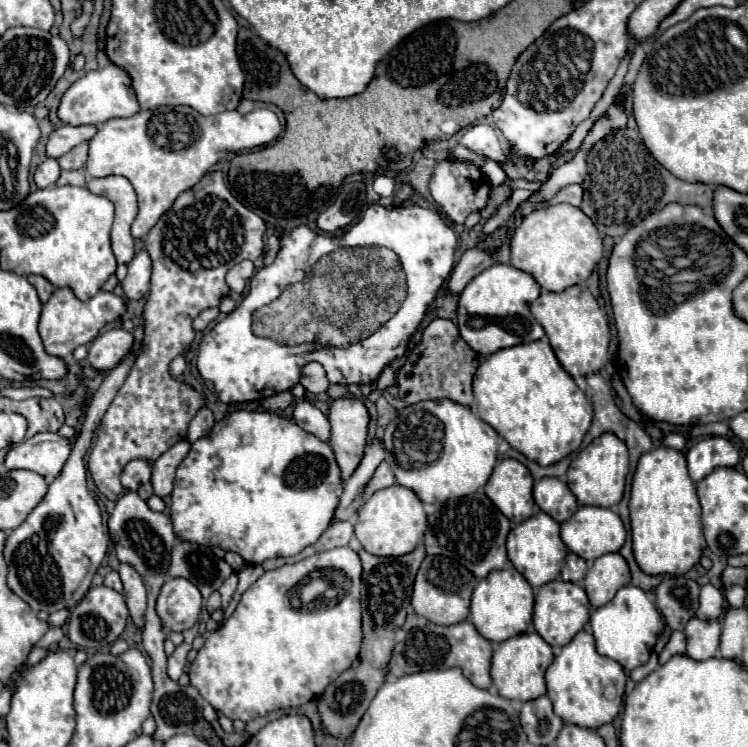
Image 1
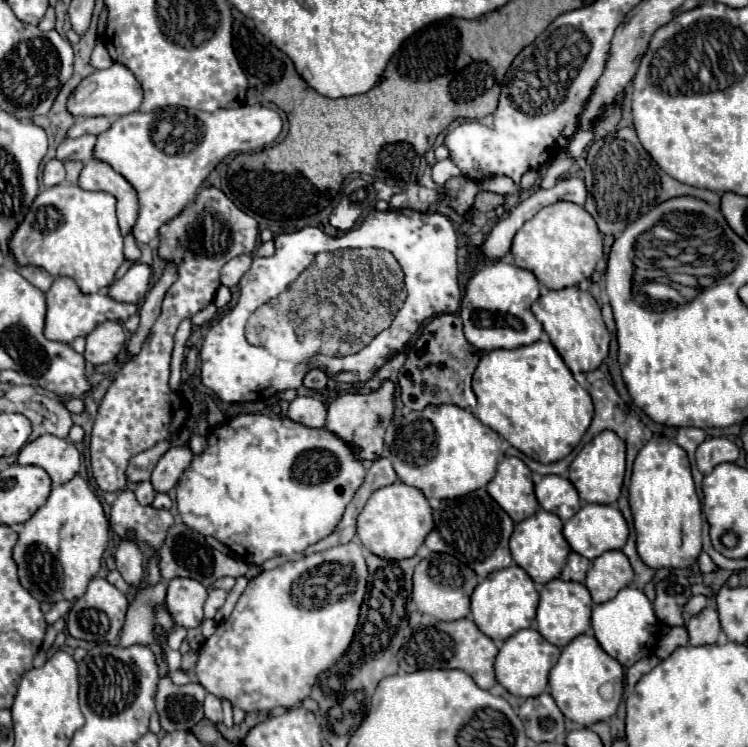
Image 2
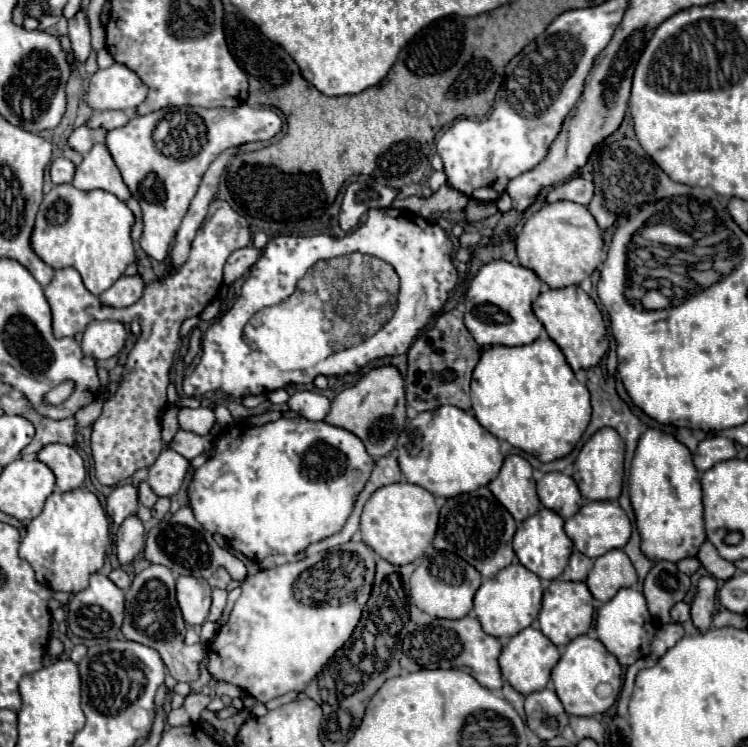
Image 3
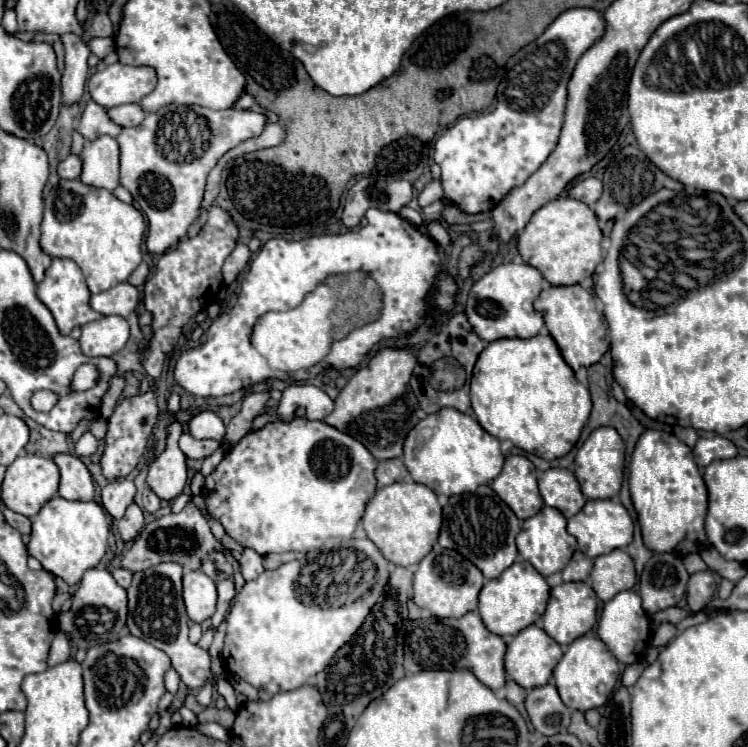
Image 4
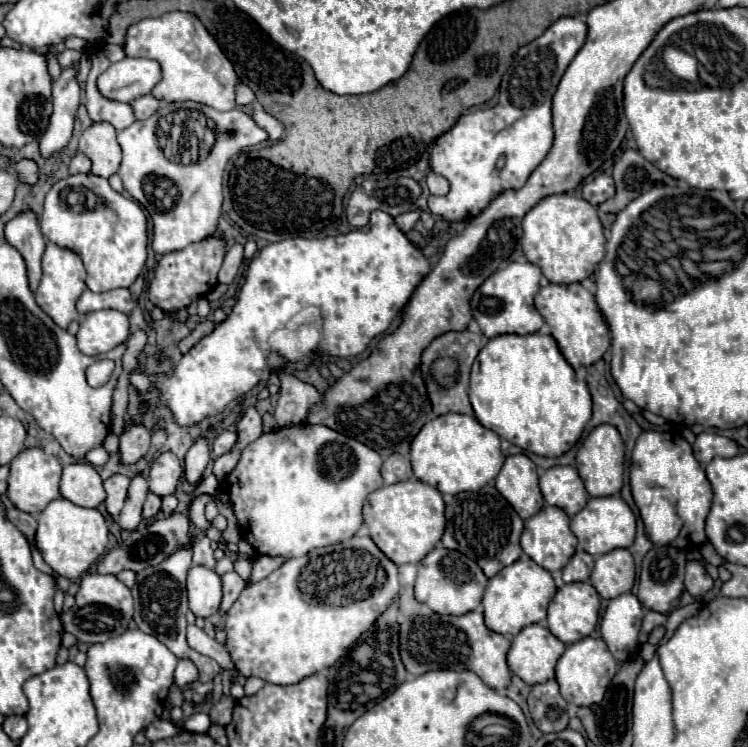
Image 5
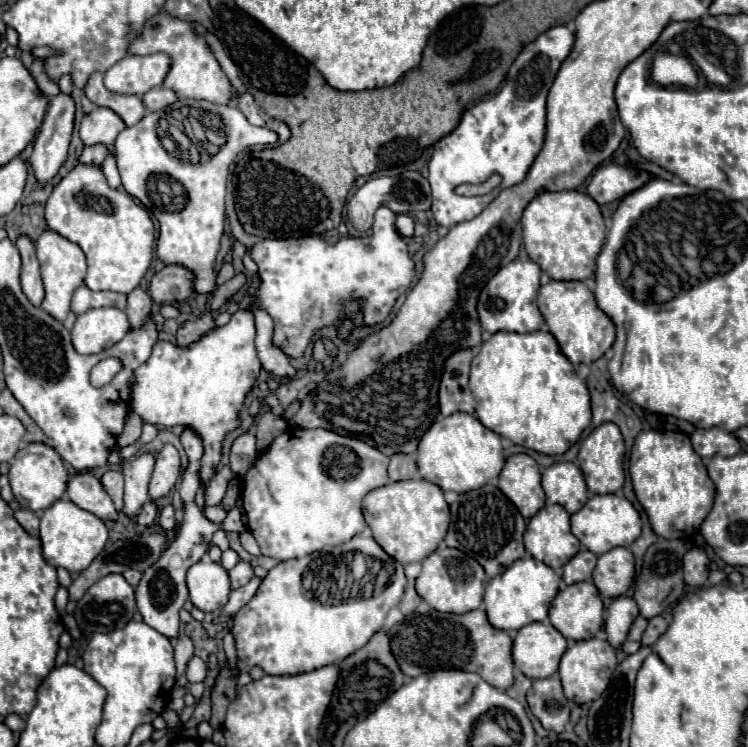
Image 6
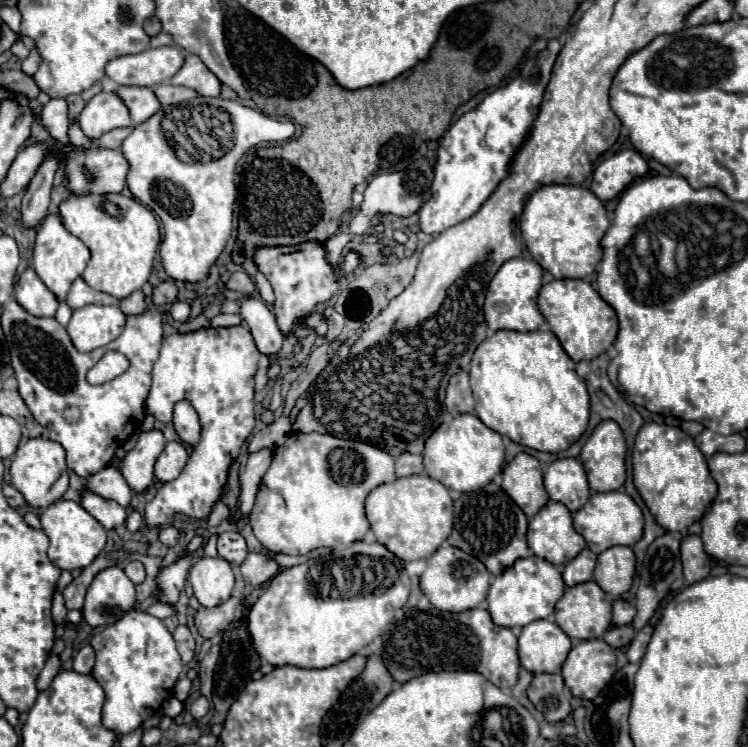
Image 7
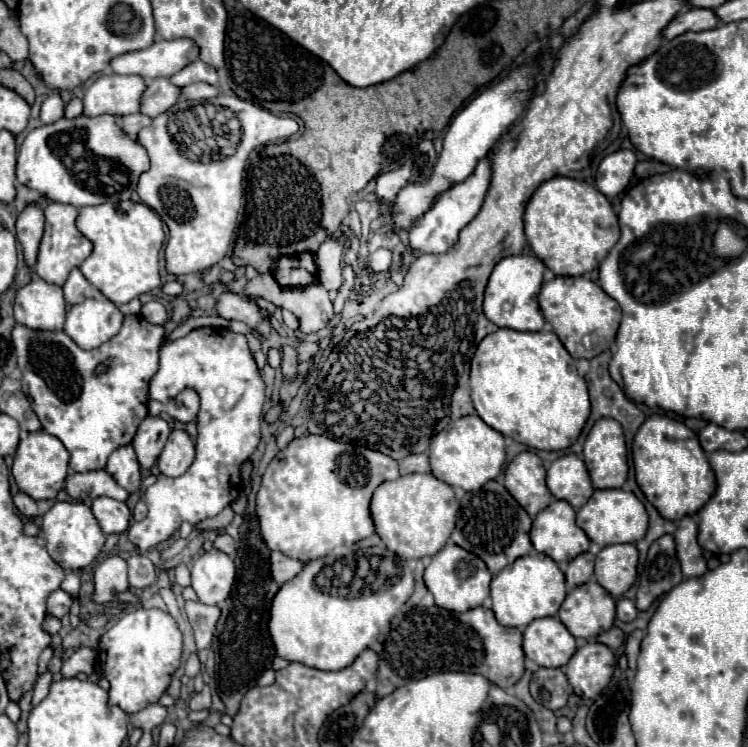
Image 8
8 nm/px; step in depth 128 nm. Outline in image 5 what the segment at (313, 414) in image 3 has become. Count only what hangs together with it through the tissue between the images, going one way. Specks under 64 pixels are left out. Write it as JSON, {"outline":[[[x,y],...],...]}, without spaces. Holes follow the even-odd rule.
{"outline":[[[276,370],[282,386],[280,386],[280,398],[274,408],[274,418],[278,426],[296,426],[302,424],[310,412],[312,406],[322,404],[322,394],[302,380],[298,380],[292,374],[286,374],[284,370]]]}

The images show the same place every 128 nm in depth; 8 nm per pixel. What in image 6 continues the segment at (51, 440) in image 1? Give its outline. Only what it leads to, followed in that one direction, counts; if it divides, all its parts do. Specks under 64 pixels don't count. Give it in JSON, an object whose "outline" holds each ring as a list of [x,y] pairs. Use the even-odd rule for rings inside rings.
{"outline":[[[78,472],[78,474],[70,476],[66,494],[76,506],[96,514],[102,520],[118,518],[118,512],[114,510],[112,500],[108,498],[102,482],[92,472]]]}

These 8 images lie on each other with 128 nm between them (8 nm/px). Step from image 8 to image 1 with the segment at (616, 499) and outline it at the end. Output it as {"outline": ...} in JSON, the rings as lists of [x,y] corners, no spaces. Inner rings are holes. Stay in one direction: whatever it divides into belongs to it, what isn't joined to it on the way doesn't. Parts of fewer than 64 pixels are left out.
{"outline":[[[580,506],[576,514],[562,524],[562,540],[564,544],[584,560],[596,560],[608,552],[618,552],[626,540],[626,528],[616,512],[610,508],[596,506]]]}

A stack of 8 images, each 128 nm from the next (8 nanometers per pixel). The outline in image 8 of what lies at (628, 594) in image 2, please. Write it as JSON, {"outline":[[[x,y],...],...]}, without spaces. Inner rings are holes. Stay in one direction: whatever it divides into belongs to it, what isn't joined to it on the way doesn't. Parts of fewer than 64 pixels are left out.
{"outline":[[[620,598],[618,600],[618,604],[616,604],[616,616],[618,616],[618,620],[632,622],[636,618],[636,614],[638,614],[638,610],[636,610],[636,606],[634,606],[632,600],[628,600],[628,598]]]}

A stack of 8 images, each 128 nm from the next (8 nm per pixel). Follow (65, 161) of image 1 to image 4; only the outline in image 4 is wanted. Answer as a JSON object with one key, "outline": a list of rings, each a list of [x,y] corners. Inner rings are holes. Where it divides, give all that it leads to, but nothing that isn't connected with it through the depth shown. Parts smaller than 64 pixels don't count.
{"outline":[[[88,102],[80,122],[78,122],[78,128],[76,128],[86,140],[96,140],[98,136],[102,134],[108,134],[108,136],[116,136],[120,132],[120,126],[116,126],[114,122],[108,122],[108,116],[106,116],[106,108],[98,106],[96,102]]]}

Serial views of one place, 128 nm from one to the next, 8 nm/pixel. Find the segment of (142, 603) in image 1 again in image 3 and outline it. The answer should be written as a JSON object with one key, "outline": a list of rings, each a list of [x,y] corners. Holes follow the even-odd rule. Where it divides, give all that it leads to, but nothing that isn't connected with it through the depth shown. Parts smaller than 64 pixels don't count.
{"outline":[[[138,516],[126,518],[116,534],[116,556],[122,566],[134,562],[134,558],[144,550],[144,526]]]}

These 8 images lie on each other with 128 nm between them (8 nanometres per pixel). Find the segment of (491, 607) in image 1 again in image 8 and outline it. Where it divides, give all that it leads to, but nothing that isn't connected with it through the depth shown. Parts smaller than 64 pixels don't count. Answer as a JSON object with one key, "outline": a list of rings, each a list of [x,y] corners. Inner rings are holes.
{"outline":[[[544,554],[518,558],[512,566],[506,566],[500,574],[492,578],[490,598],[492,612],[502,626],[528,626],[536,618],[554,616],[566,596],[566,582],[562,570]]]}

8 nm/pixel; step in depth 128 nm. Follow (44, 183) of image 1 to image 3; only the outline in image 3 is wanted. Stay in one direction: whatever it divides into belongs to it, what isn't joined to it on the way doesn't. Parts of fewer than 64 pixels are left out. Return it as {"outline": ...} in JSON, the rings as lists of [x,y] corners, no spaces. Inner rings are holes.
{"outline":[[[56,158],[52,164],[50,164],[50,180],[52,184],[66,184],[66,182],[72,182],[74,178],[74,164],[66,158]]]}

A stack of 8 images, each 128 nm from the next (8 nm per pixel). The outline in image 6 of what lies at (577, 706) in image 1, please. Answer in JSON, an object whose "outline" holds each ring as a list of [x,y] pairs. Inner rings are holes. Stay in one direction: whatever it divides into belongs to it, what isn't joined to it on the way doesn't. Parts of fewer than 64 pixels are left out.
{"outline":[[[590,638],[590,640],[580,640],[576,642],[572,648],[568,648],[560,660],[560,680],[564,686],[564,696],[576,704],[590,704],[596,698],[600,698],[600,694],[606,690],[612,672],[616,668],[618,660],[616,660],[616,652],[614,648],[600,638]]]}

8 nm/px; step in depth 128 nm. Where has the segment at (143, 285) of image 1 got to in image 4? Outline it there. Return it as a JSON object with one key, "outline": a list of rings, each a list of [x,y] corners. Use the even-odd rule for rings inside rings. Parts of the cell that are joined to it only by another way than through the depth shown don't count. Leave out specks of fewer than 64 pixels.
{"outline":[[[122,282],[122,284],[116,284],[114,288],[106,290],[106,292],[100,292],[100,294],[94,294],[90,298],[90,306],[100,312],[100,314],[118,314],[122,318],[128,318],[128,314],[132,314],[136,310],[140,302],[140,292],[136,286],[128,284],[128,282]]]}

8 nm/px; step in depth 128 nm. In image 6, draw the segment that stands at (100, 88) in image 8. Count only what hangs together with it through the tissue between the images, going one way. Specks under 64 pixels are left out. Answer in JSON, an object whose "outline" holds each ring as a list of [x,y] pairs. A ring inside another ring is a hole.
{"outline":[[[94,108],[92,114],[84,116],[80,122],[80,138],[84,146],[94,146],[94,144],[104,144],[110,152],[114,148],[114,140],[124,130],[124,122],[120,116],[112,114],[112,110],[104,108]]]}

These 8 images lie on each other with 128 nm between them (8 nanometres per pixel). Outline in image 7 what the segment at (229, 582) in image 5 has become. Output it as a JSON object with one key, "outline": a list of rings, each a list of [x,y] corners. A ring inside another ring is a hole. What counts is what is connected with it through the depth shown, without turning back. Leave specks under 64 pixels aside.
{"outline":[[[250,552],[248,558],[244,560],[244,564],[240,566],[240,576],[246,584],[264,584],[272,578],[272,574],[276,574],[280,570],[280,566],[276,564],[274,558],[266,556],[266,554],[256,554]]]}

